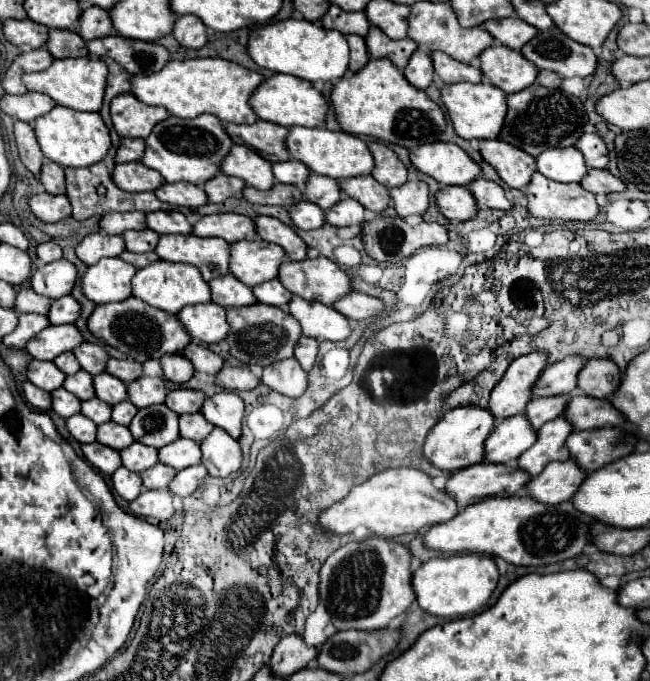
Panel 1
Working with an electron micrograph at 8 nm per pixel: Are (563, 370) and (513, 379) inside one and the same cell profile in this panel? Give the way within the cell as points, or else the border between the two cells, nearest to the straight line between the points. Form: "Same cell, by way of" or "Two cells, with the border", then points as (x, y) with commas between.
Two cells, with the border (534, 397), (533, 391), (535, 385), (537, 384), (537, 381), (539, 380), (541, 373), (548, 367), (548, 365)

